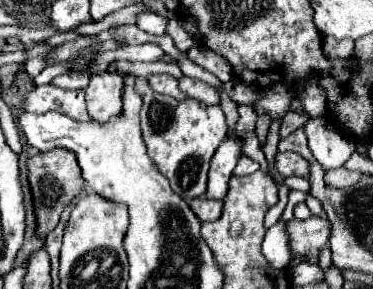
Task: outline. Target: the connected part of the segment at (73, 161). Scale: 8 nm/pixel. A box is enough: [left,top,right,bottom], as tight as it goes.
[27,148,85,238]

